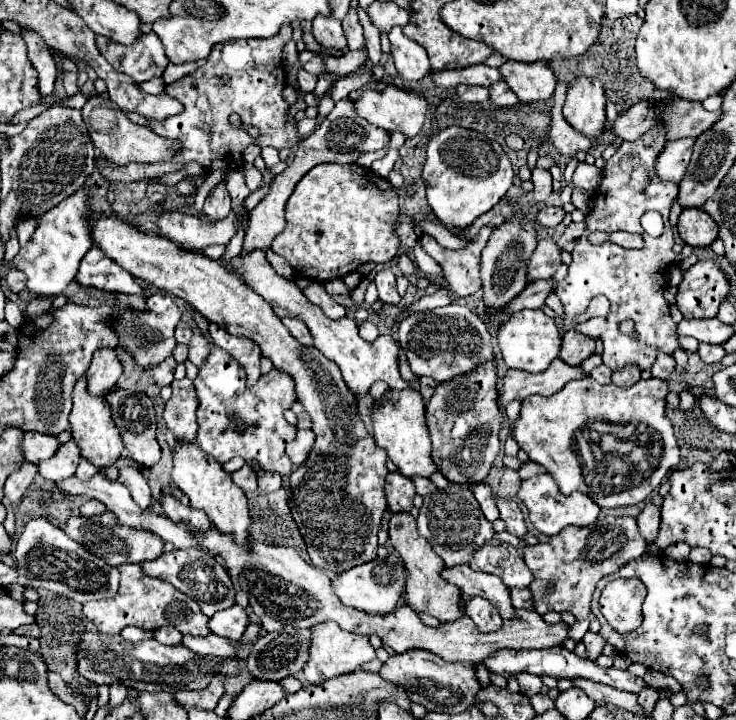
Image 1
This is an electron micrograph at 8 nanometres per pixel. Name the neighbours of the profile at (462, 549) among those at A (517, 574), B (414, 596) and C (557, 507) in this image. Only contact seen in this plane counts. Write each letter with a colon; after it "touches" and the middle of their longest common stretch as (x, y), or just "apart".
A: touches (477, 549)
B: touches (429, 542)
C: apart

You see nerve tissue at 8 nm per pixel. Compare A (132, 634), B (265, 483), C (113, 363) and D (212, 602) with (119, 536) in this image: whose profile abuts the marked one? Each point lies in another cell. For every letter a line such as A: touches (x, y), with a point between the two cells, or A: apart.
A: apart
B: apart
C: apart
D: touches (153, 559)

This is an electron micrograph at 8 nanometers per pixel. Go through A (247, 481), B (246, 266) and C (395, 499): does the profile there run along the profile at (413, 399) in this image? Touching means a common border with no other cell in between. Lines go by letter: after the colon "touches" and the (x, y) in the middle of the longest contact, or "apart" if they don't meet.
A: apart
B: touches (401, 389)
C: touches (403, 474)

